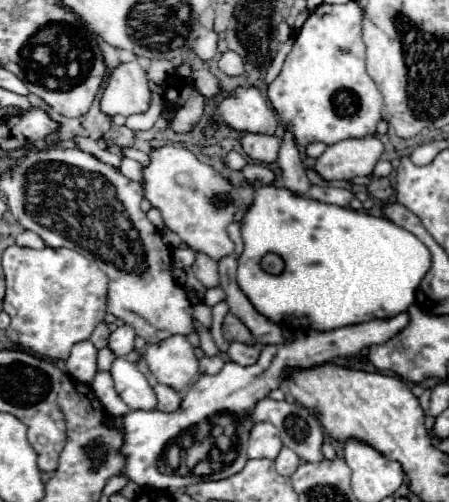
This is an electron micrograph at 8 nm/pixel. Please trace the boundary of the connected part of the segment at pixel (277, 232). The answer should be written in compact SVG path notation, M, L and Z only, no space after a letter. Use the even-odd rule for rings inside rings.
M254 182L254 194L252 194L252 204L246 210L244 218L242 218L242 240L244 240L244 252L238 258L238 286L242 288L242 292L250 298L250 302L254 302L254 308L264 314L266 318L270 318L272 322L280 324L280 326L290 326L290 328L314 328L314 330L334 330L334 328L342 328L346 324L360 324L360 322L368 322L368 320L376 320L376 318L394 318L398 314L402 314L412 302L414 302L414 294L418 290L418 284L422 282L422 278L426 276L426 272L430 270L430 252L426 250L426 246L408 230L402 230L400 226L394 226L394 222L386 220L386 218L376 218L372 214L366 212L358 212L358 210L350 210L350 208L340 208L334 204L324 204L306 196L298 196L286 188L278 188L272 184L262 184L262 182ZM266 252L274 252L278 256L284 258L286 262L286 272L282 272L280 276L270 276L260 268L260 258Z

